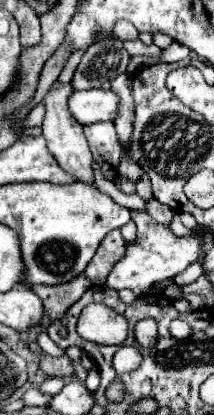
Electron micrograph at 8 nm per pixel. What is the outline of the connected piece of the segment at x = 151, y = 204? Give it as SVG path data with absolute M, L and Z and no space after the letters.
M148 199L148 201L146 201L146 209L148 209L148 213L150 213L156 221L160 221L162 225L170 225L170 221L172 221L172 217L174 217L175 214L170 207L162 205L162 203L156 201L156 199Z

